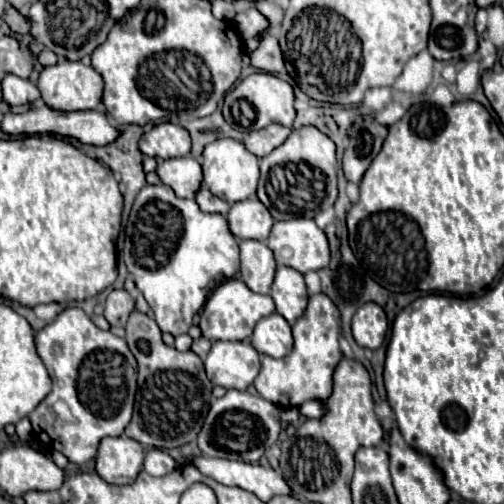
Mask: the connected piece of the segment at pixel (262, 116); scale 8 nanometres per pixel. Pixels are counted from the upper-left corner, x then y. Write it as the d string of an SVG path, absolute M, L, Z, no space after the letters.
M254 73L254 75L250 75L250 77L242 79L242 81L224 97L222 115L224 115L224 119L226 119L232 127L236 127L236 129L240 129L240 109L238 109L240 99L244 99L244 101L254 109L254 121L248 123L248 125L250 125L248 131L262 129L262 127L266 127L266 125L270 125L270 123L278 123L278 125L284 125L284 127L292 127L292 121L294 121L294 115L296 115L296 111L294 111L294 91L292 91L292 87L290 87L286 81L278 79L276 75L270 75L270 73Z

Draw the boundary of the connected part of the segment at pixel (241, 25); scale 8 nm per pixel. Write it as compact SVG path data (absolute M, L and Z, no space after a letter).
M254 7L236 13L234 23L236 23L236 29L238 29L242 39L250 39L254 35L260 35L268 27L268 21L264 19L264 15L258 9L254 9Z

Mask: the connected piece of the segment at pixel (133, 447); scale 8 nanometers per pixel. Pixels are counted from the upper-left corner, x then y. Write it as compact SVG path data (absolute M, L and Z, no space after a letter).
M120 435L120 437L106 437L102 439L96 455L96 473L114 485L128 485L132 483L144 461L144 449L138 441Z

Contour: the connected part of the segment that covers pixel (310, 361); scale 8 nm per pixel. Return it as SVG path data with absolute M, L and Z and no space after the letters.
M310 295L308 307L294 327L294 349L284 359L264 359L256 377L258 393L276 407L298 407L308 399L326 399L332 393L332 371L338 365L342 351L338 345L340 311L328 295Z

